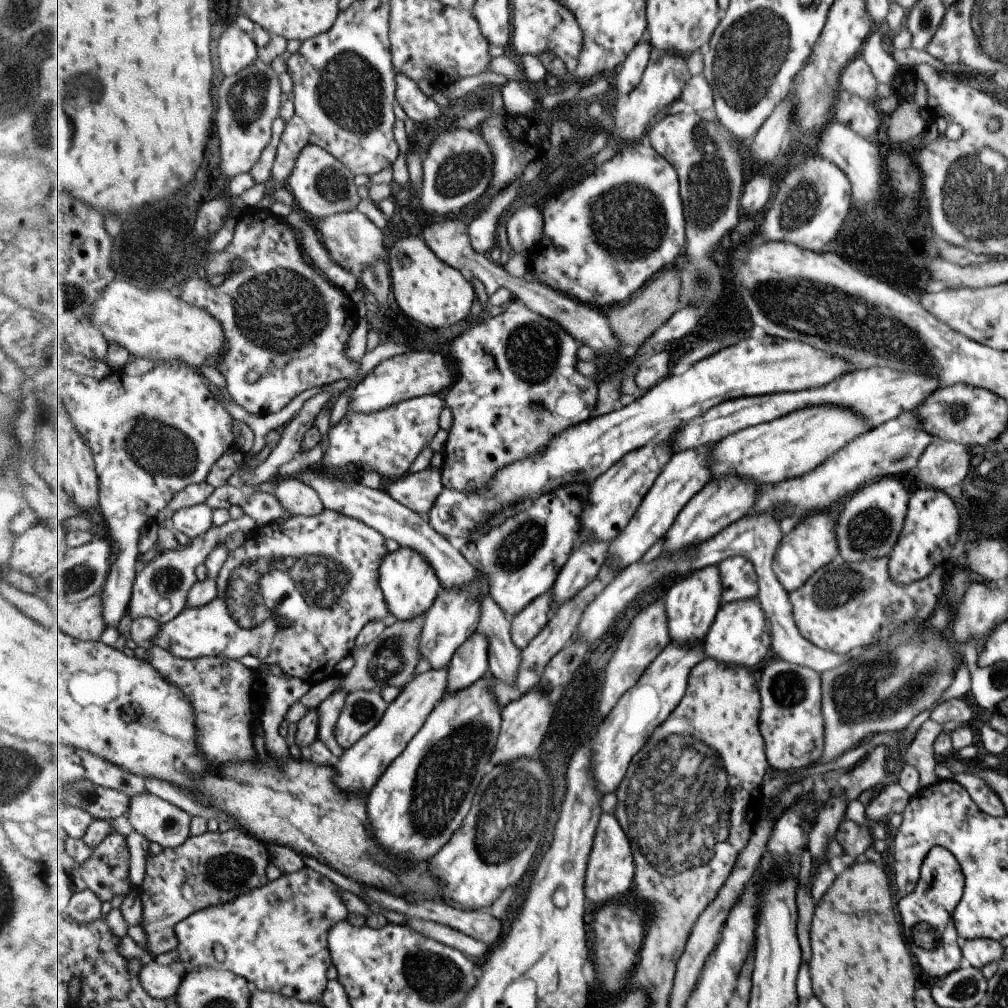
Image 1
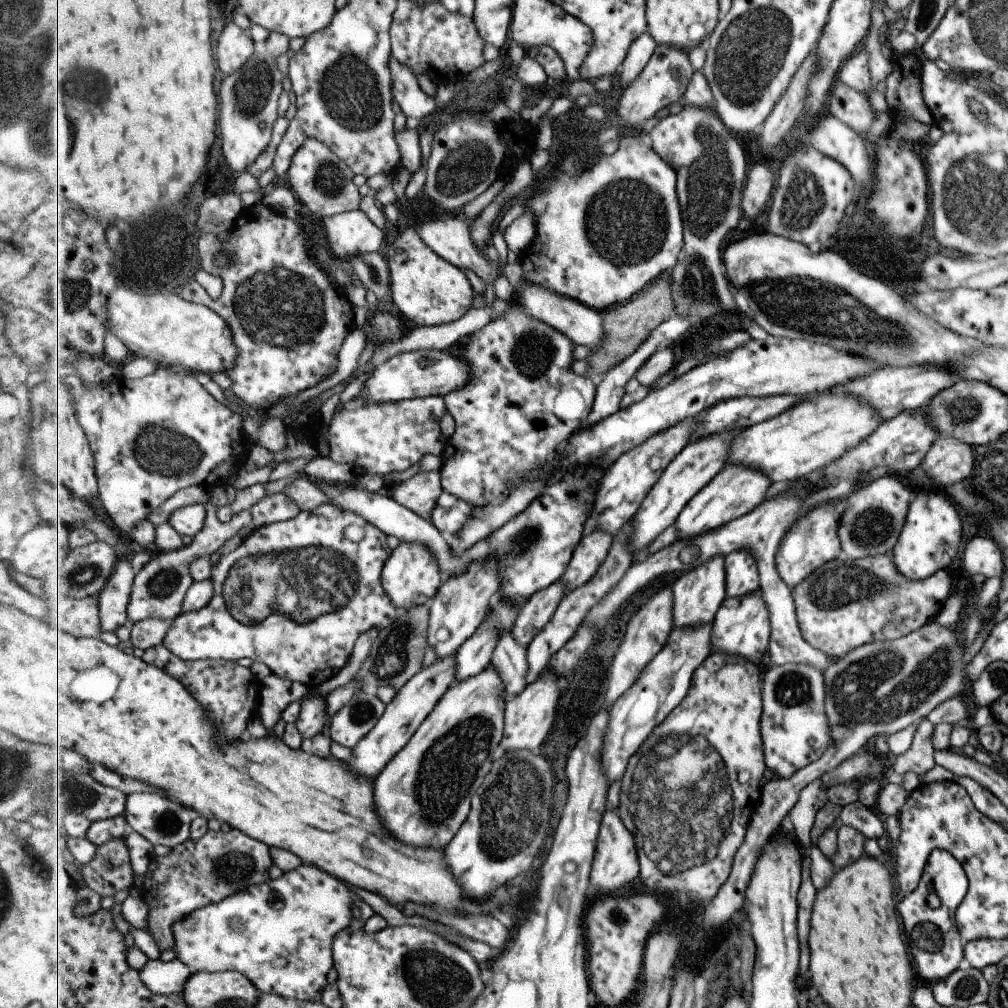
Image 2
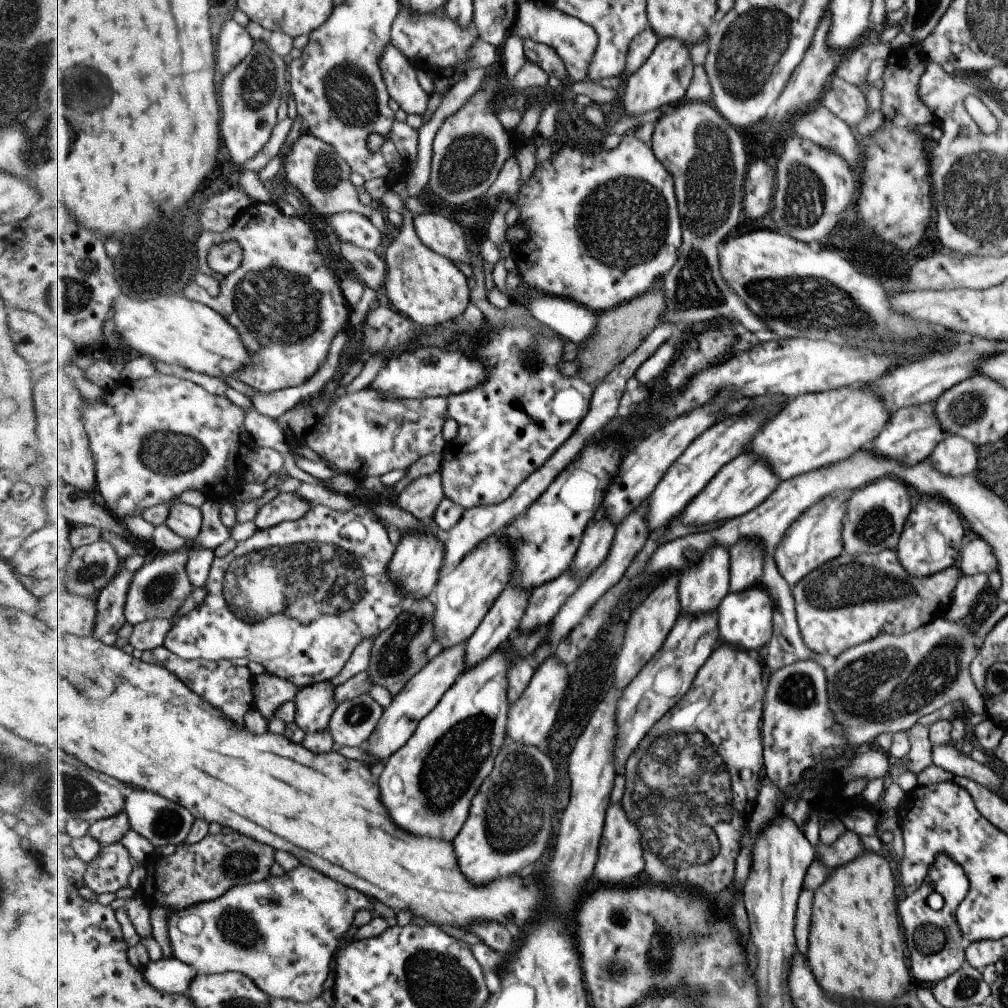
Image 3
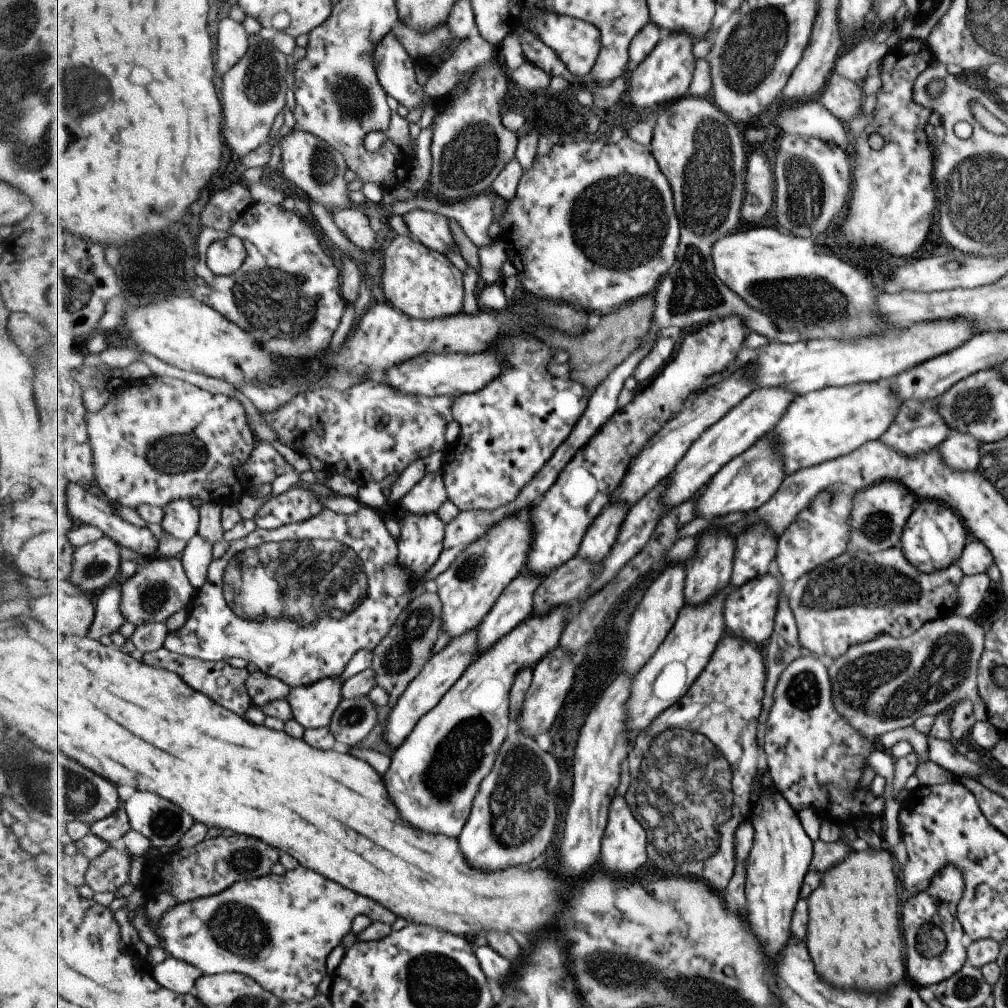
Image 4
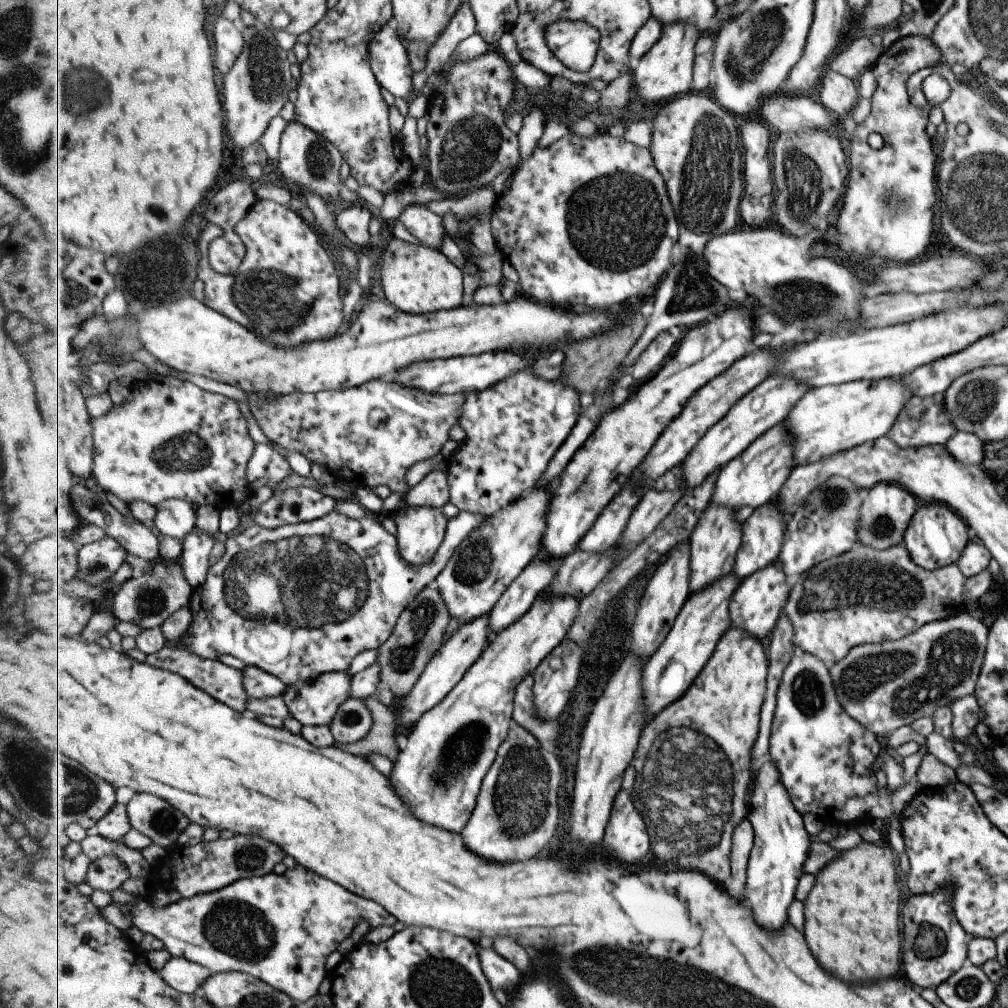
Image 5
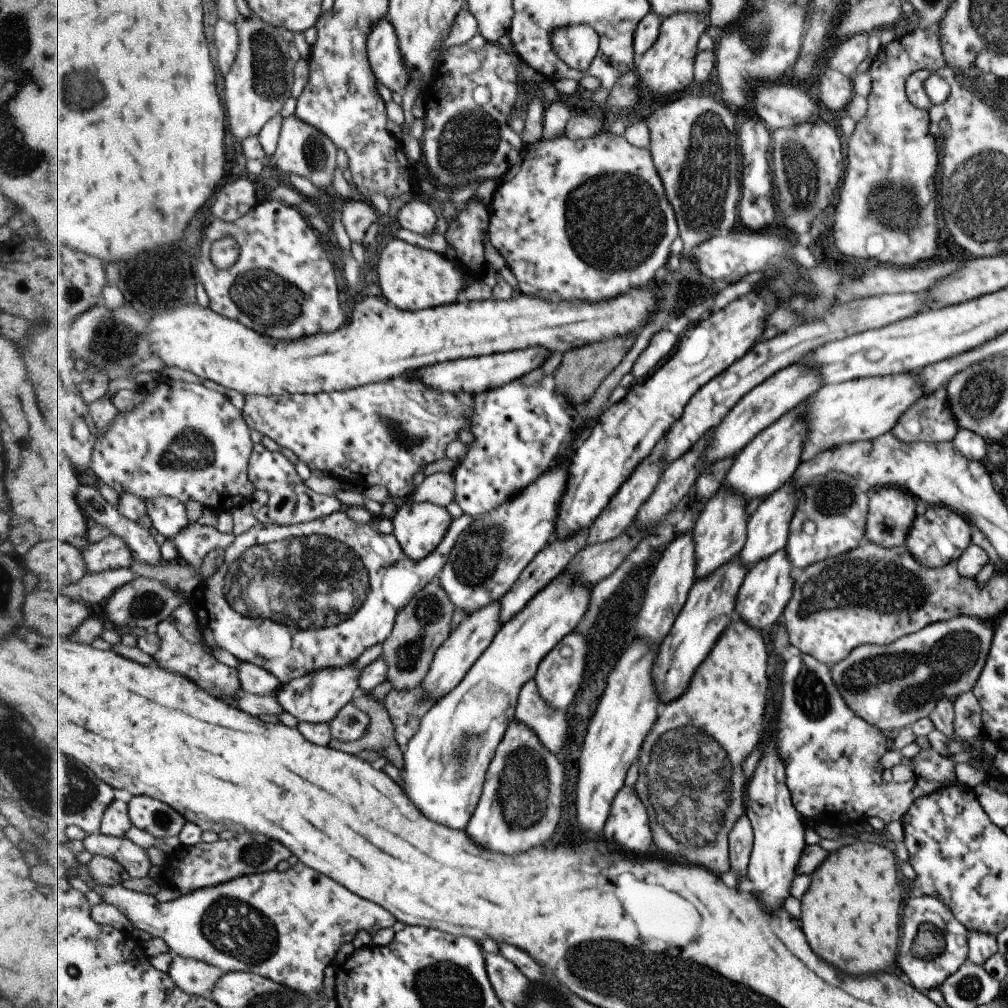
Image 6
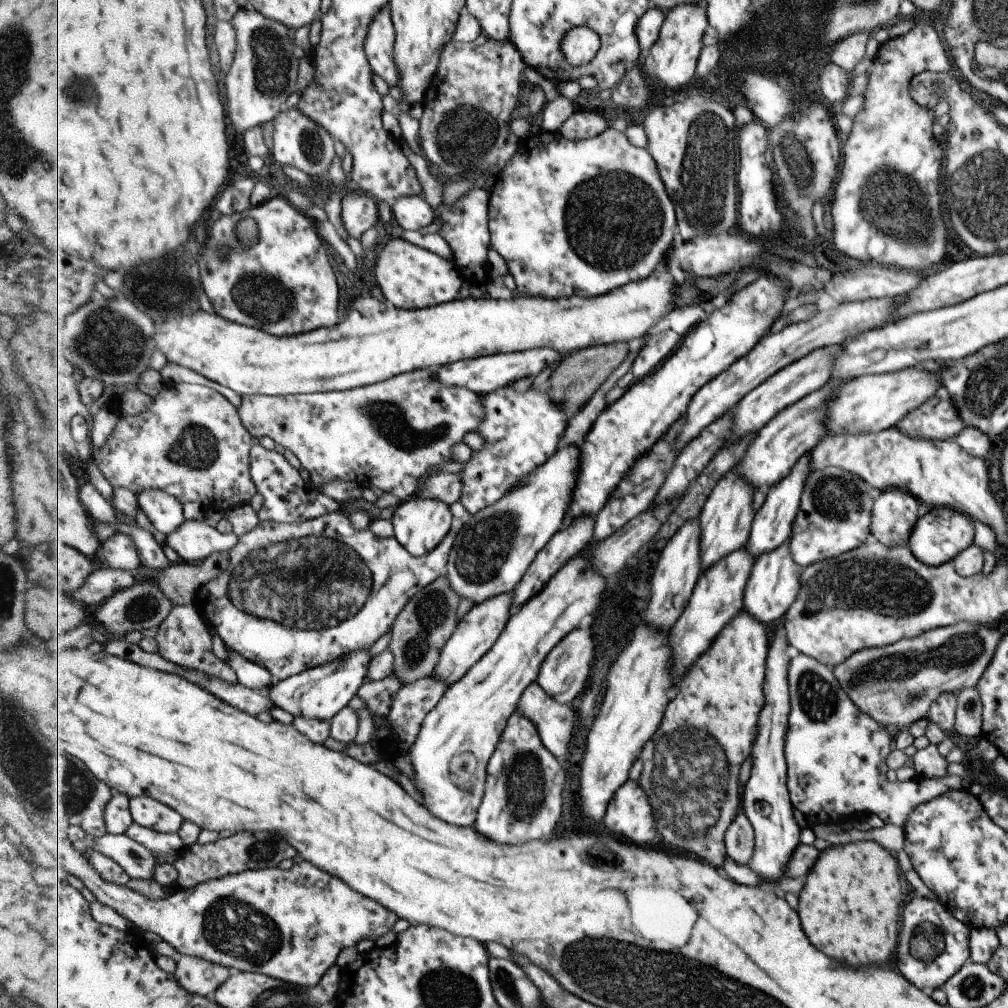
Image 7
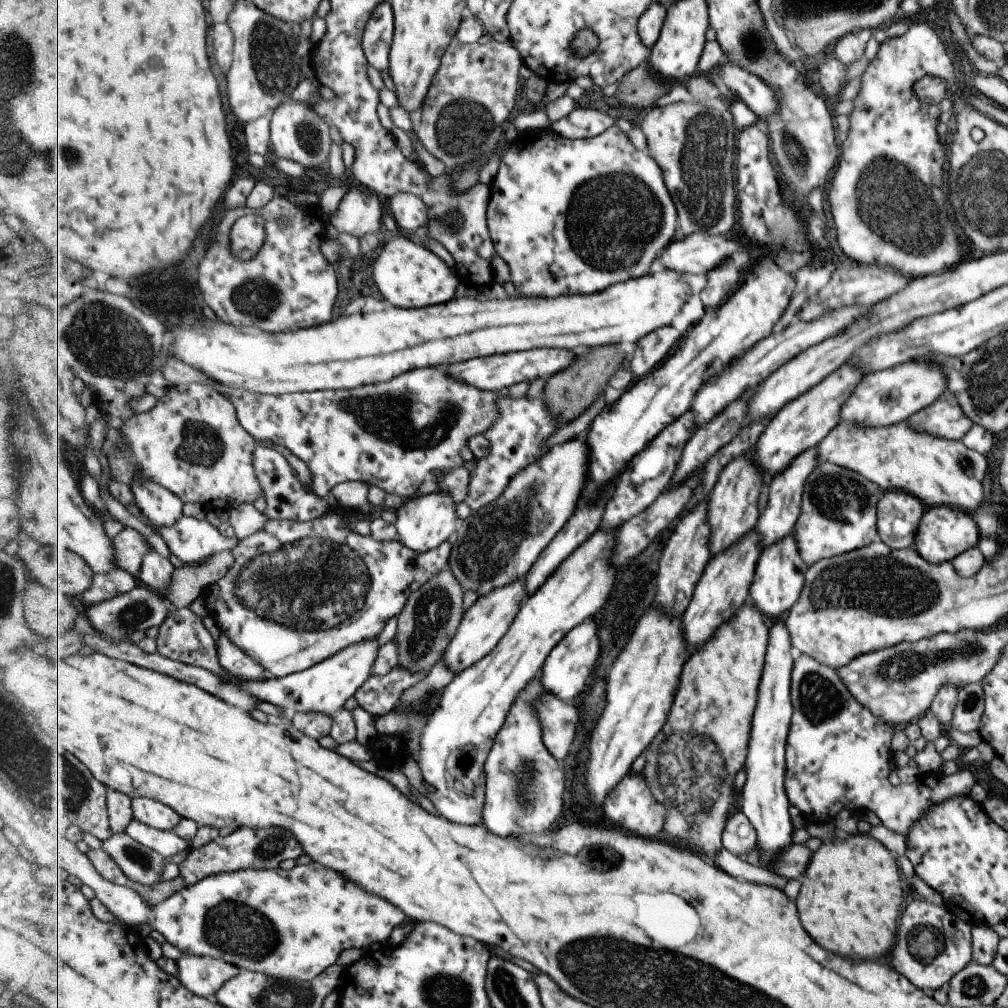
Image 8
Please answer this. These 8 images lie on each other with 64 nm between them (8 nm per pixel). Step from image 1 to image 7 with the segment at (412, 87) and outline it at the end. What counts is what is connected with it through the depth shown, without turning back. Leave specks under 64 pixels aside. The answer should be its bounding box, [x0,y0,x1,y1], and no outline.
[366,6,399,86]

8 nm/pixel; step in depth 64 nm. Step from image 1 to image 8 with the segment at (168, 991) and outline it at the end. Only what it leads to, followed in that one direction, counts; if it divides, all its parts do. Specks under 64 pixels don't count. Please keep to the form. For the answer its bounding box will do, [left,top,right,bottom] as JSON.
[178,955,245,999]

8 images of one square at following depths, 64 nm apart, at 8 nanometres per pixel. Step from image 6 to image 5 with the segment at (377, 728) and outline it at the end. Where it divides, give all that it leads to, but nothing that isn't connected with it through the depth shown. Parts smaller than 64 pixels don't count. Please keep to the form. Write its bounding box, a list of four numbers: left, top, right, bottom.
[335,695,401,763]

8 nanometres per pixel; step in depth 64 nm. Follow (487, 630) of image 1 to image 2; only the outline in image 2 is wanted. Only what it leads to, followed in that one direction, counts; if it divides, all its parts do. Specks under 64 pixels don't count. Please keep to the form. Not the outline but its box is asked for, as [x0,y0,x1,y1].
[492,631,528,697]

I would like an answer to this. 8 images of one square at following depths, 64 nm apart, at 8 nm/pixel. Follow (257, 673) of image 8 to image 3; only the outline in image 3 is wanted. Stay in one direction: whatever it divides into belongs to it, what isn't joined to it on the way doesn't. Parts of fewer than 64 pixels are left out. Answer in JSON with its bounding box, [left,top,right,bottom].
[254,672,300,720]

